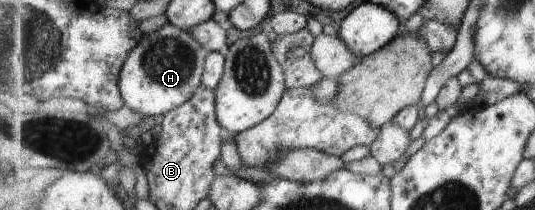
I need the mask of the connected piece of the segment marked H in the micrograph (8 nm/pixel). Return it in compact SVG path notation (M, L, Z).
M170 22L152 34L144 34L138 46L128 55L119 76L119 87L125 104L132 110L137 110L147 116L158 116L158 114L164 116L167 112L178 108L190 100L199 86L203 84L208 53L193 34Z

